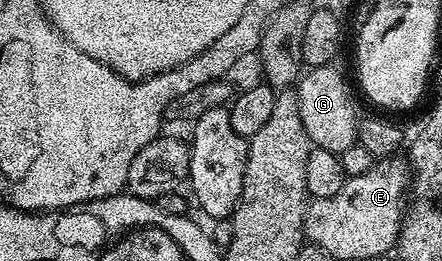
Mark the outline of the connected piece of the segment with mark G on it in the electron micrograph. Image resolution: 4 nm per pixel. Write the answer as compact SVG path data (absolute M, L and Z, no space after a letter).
M331 64L307 69L296 83L296 93L300 104L300 120L304 120L304 132L308 132L311 143L317 149L341 156L344 148L358 141L360 111L354 107L354 98L350 95L345 76L336 67Z

